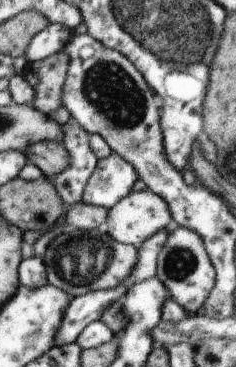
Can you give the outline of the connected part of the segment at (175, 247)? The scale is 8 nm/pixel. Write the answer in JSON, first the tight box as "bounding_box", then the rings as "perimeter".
{"bounding_box":[156,226,216,314],"perimeter":[[[178,226],[172,228],[172,234],[158,254],[156,278],[166,286],[168,296],[186,310],[186,314],[202,312],[202,304],[206,304],[206,298],[216,284],[216,272],[210,264],[210,256],[204,250],[204,242],[200,240],[200,236],[196,236],[196,232]]]}

